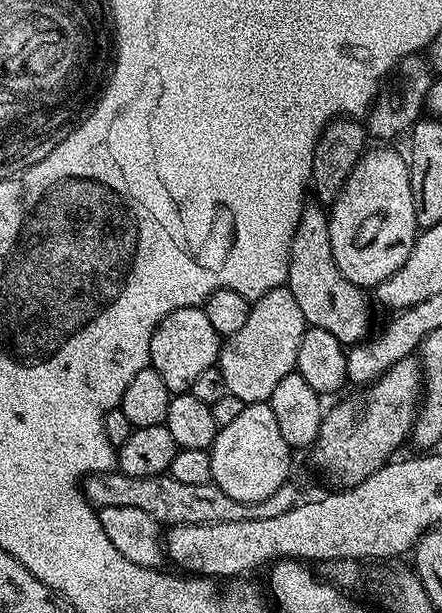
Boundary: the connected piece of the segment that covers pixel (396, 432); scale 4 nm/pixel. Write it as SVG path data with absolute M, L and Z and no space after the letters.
M417 355L405 356L400 362L393 364L388 371L372 383L354 390L351 396L343 395L339 404L334 404L325 409L320 434L313 443L314 464L331 480L331 485L341 486L343 489L356 486L364 482L376 470L380 470L395 459L398 447L407 443L408 437L414 430L414 419L418 416L420 407L420 393L424 388L422 365Z

